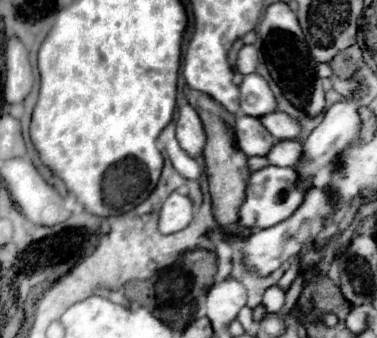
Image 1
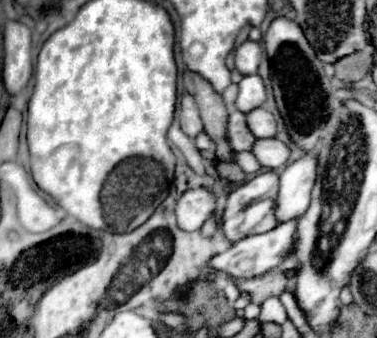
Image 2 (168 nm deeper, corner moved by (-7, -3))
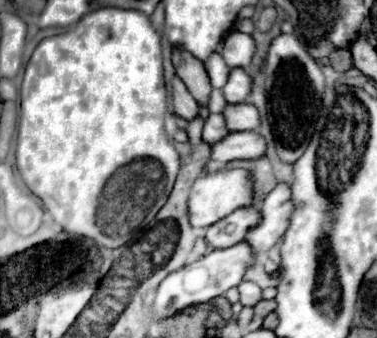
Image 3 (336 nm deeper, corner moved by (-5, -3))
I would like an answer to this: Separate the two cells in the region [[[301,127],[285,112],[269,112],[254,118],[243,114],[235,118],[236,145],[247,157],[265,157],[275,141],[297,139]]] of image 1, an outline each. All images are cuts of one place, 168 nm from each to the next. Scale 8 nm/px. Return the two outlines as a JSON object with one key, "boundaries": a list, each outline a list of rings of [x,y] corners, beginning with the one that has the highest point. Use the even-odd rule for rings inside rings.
{"boundaries":[[[[269,112],[267,115],[259,116],[258,121],[273,136],[274,141],[297,139],[301,131],[297,120],[285,112]]],[[[243,114],[235,118],[236,145],[247,157],[265,157],[274,146],[274,138],[262,126],[258,118]]]]}

